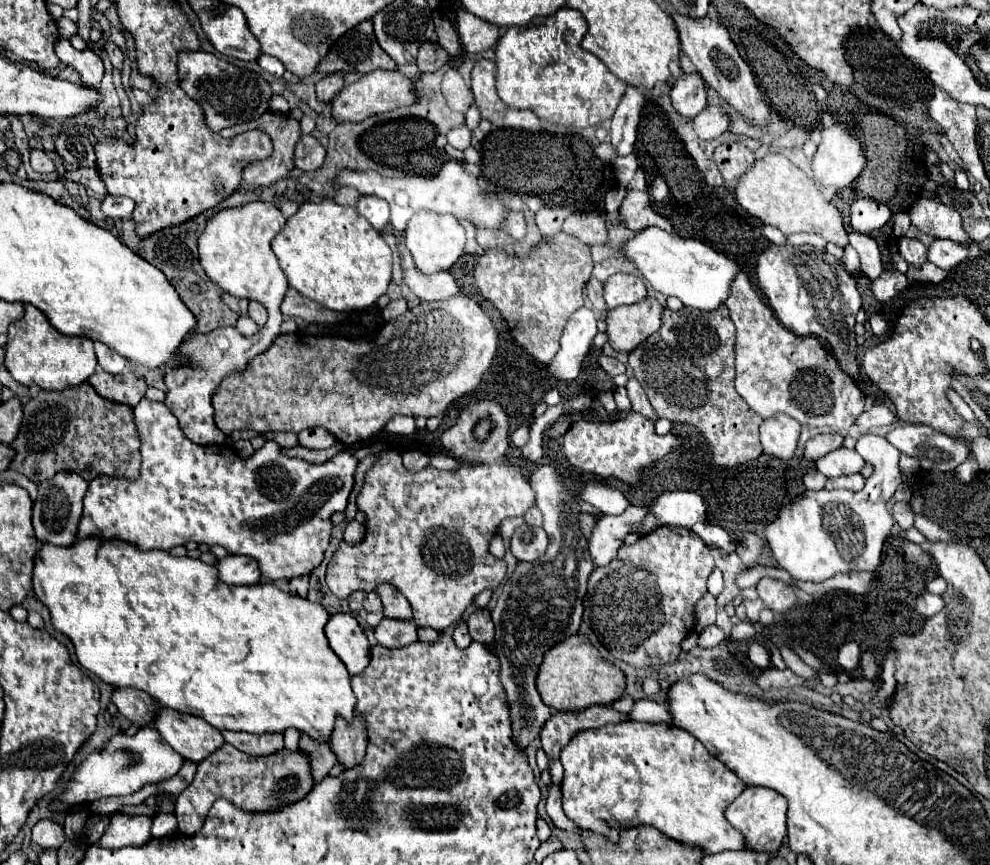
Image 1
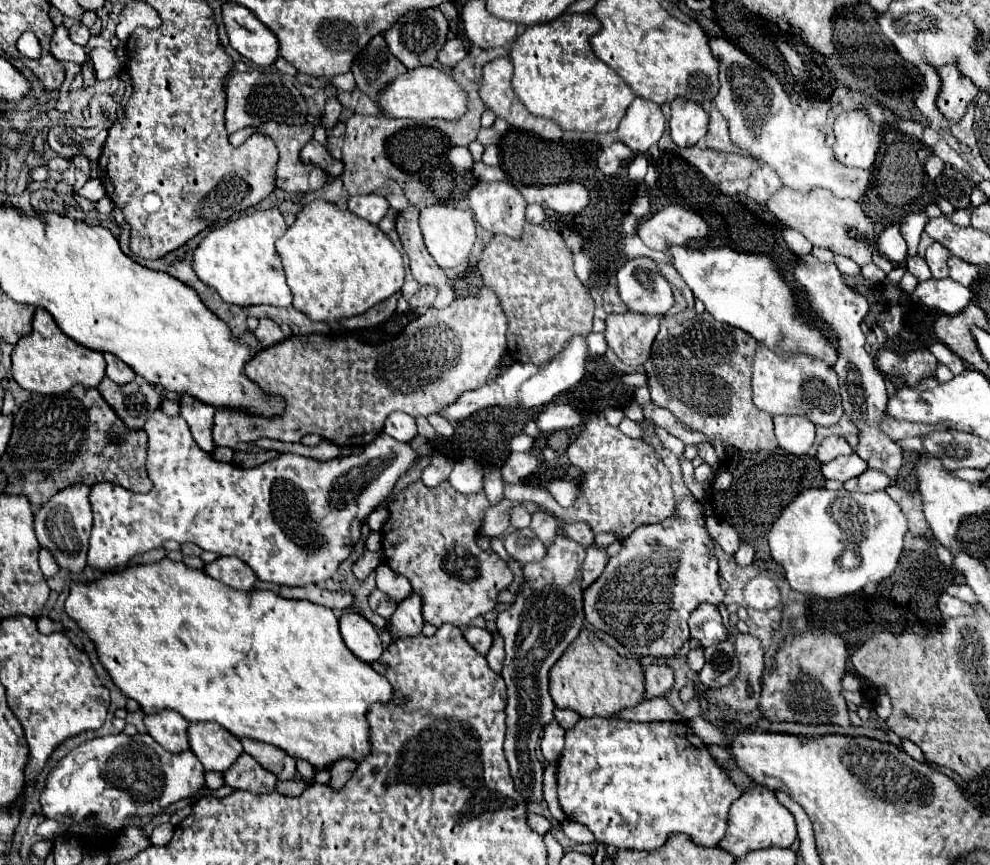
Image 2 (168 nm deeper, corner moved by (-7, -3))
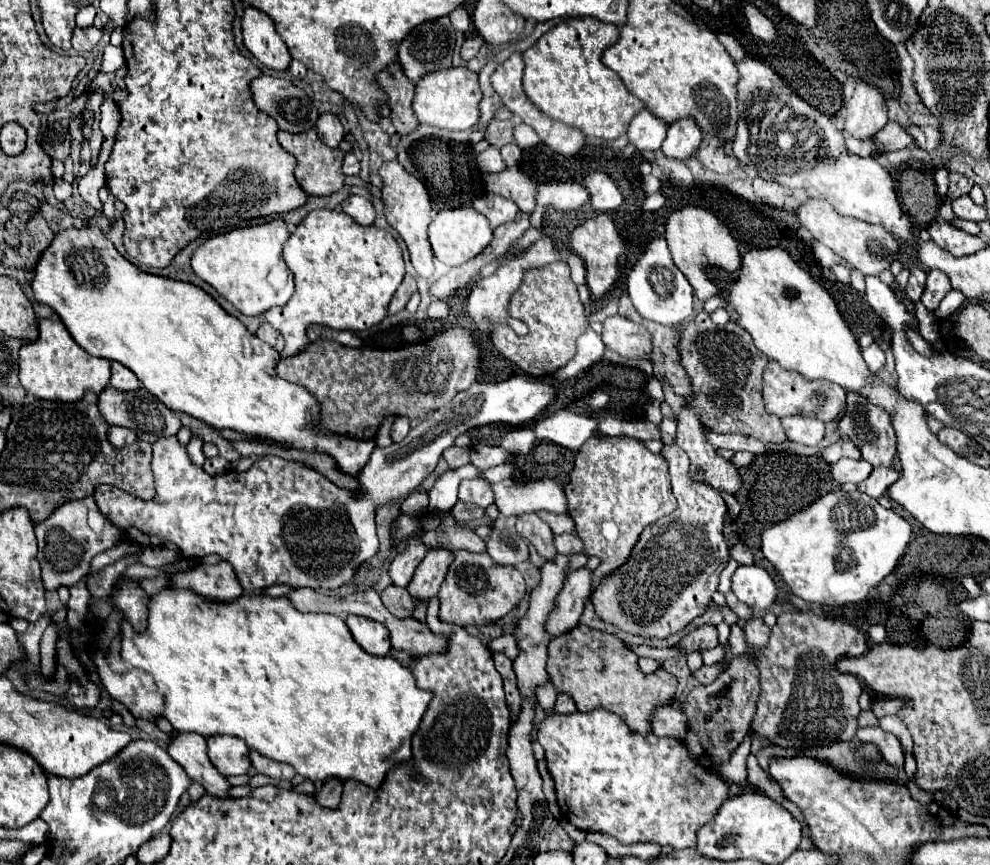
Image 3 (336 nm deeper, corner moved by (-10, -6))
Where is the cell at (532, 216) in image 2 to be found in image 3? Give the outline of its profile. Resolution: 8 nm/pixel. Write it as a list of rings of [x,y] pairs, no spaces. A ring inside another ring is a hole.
[[[516,166],[506,168],[504,172],[498,174],[484,174],[484,184],[488,192],[500,194],[504,198],[512,198],[520,210],[532,212],[536,208],[538,184]]]

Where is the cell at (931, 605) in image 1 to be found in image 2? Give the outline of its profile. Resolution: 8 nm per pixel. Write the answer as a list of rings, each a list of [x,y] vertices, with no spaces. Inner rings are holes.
[[[943,593],[943,595],[939,597],[937,607],[939,607],[939,611],[941,611],[941,615],[943,615],[945,619],[957,617],[957,615],[971,615],[971,605],[969,605],[969,603],[961,601],[961,599],[955,599],[955,597],[947,595],[947,593]]]

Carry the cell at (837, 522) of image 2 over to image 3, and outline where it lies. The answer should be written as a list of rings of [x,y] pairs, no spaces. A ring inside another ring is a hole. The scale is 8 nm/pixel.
[[[838,490],[764,530],[762,552],[796,596],[810,604],[844,606],[862,602],[868,590],[896,568],[908,548],[910,536],[910,524],[894,510],[882,508],[874,498],[858,490],[852,494]]]

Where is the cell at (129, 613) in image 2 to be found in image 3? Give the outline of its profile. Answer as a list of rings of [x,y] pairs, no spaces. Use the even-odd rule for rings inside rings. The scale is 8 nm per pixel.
[[[164,588],[150,600],[150,616],[148,616],[148,628],[142,634],[136,634],[130,624],[122,622],[122,660],[128,664],[146,670],[154,676],[156,686],[164,694],[166,708],[164,718],[170,720],[174,730],[178,732],[196,732],[204,738],[218,736],[218,734],[232,734],[242,738],[252,750],[260,752],[262,756],[268,756],[278,762],[286,762],[294,766],[294,770],[312,780],[312,782],[324,782],[324,778],[338,778],[338,780],[358,780],[368,784],[370,788],[380,788],[386,774],[398,766],[412,760],[412,736],[416,734],[416,728],[422,722],[424,712],[428,710],[428,702],[432,700],[430,690],[422,690],[416,686],[416,678],[410,672],[410,668],[402,666],[396,658],[390,654],[386,656],[374,656],[364,652],[354,640],[344,624],[342,618],[332,614],[302,614],[294,606],[288,604],[288,598],[270,598],[270,596],[240,596],[234,602],[212,602],[206,598],[200,598],[198,594],[190,590],[172,590]]]

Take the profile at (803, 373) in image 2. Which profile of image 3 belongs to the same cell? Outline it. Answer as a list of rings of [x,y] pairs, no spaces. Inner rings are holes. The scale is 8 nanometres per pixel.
[[[772,360],[768,362],[768,366],[764,370],[762,396],[766,402],[766,410],[774,416],[784,418],[784,416],[800,414],[800,416],[818,418],[822,422],[830,422],[832,418],[836,418],[846,400],[846,392],[842,392],[842,388],[838,388],[838,384],[806,380],[806,378],[802,378],[802,374],[798,374],[794,370],[784,370],[778,362],[772,362]]]

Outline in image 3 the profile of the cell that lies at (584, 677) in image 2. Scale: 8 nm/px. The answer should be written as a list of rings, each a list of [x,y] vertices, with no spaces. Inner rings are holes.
[[[576,626],[570,632],[556,636],[548,644],[548,676],[556,690],[574,698],[578,710],[606,708],[622,716],[626,724],[638,734],[652,732],[652,714],[658,706],[674,704],[674,692],[678,686],[676,676],[666,670],[644,674],[638,668],[636,654],[614,634],[596,632],[588,626]]]

